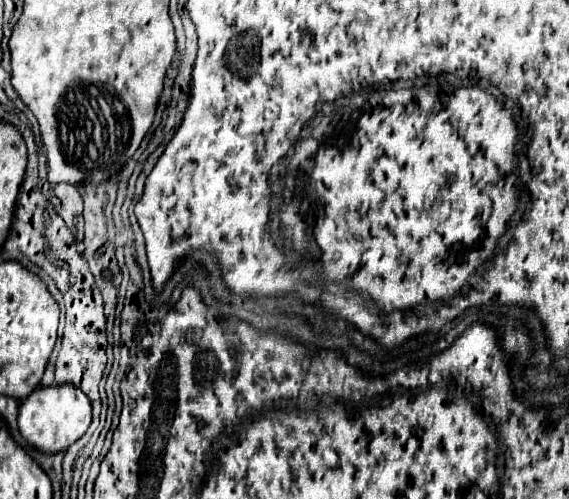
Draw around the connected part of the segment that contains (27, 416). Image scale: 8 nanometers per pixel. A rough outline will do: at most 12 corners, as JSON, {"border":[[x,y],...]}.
{"border":[[73,384],[37,386],[19,408],[29,446],[59,452],[91,424]]}

